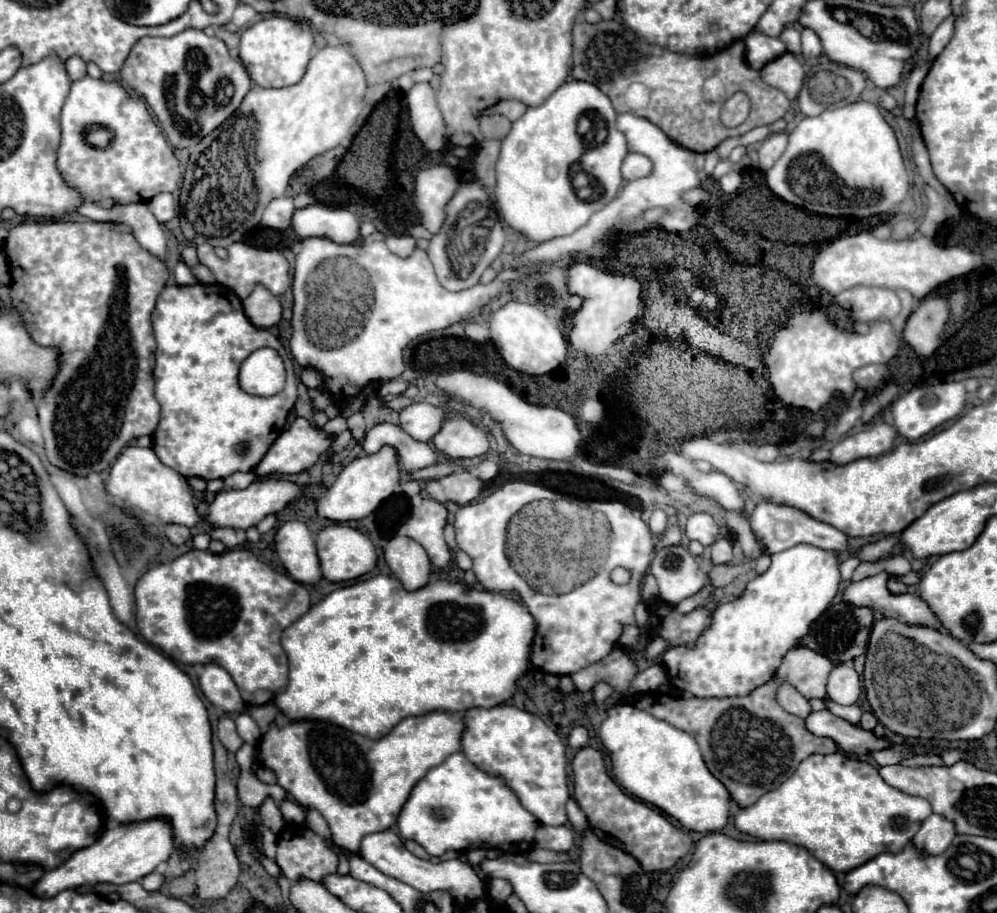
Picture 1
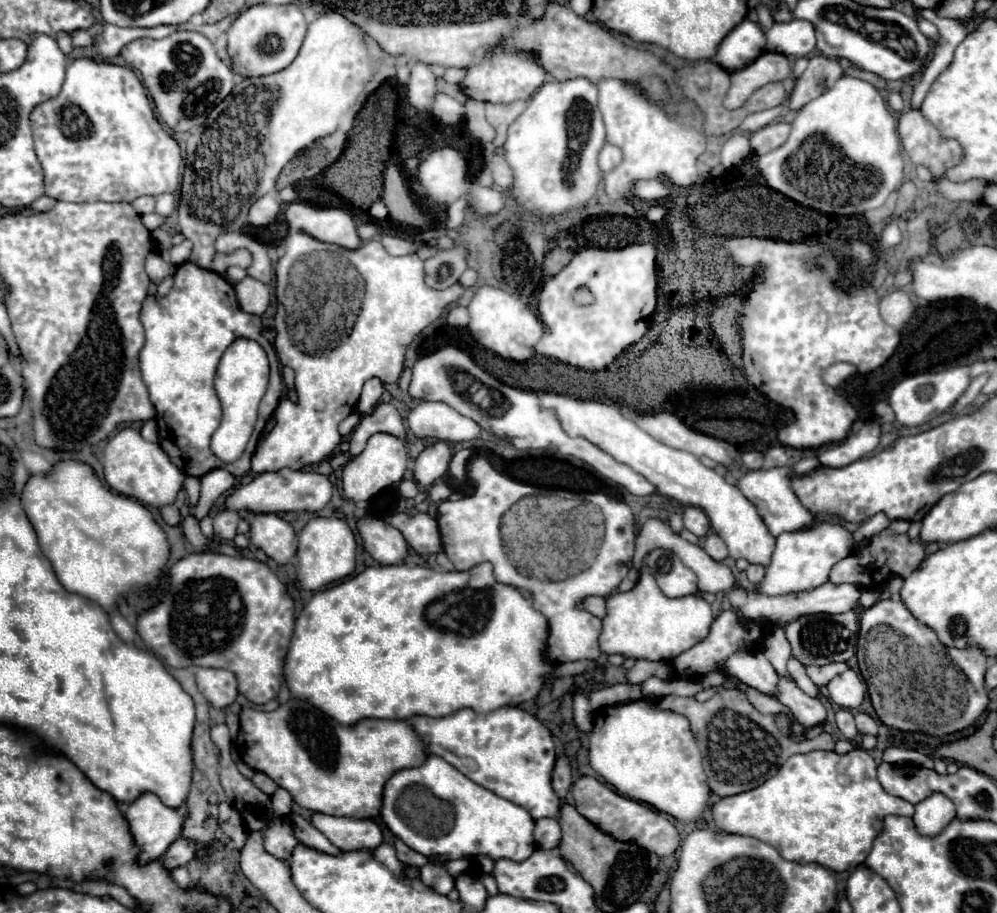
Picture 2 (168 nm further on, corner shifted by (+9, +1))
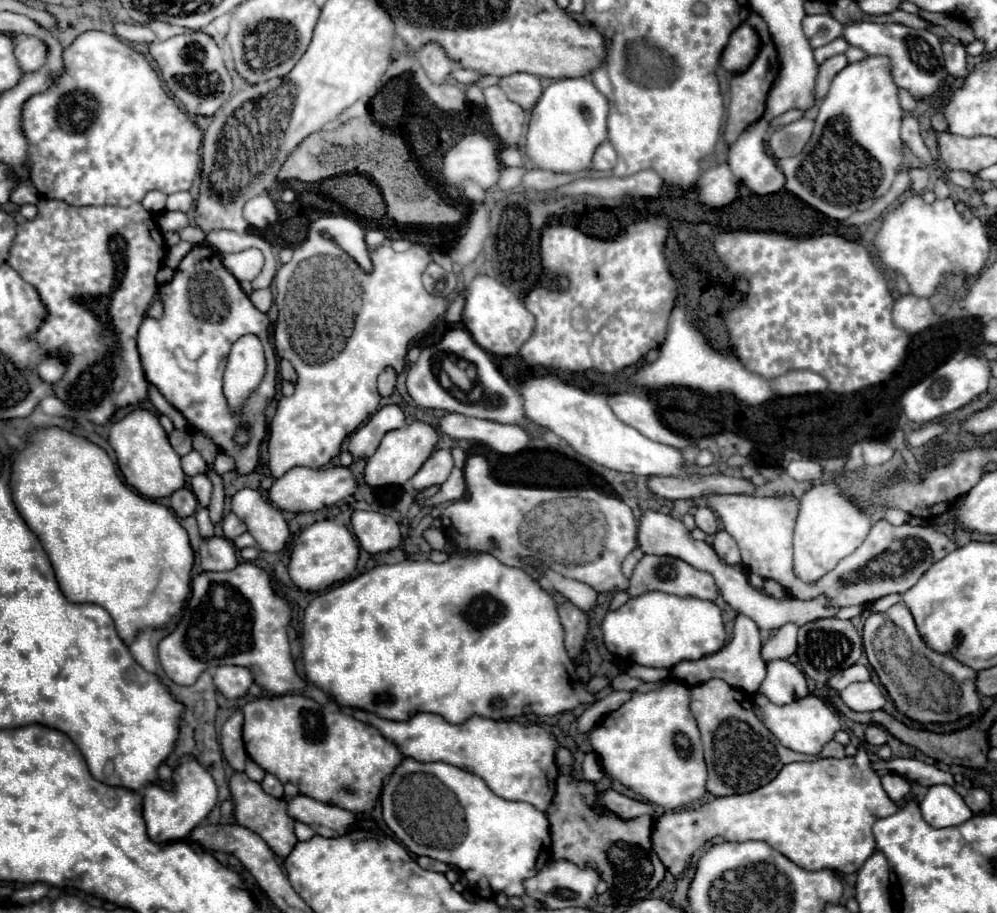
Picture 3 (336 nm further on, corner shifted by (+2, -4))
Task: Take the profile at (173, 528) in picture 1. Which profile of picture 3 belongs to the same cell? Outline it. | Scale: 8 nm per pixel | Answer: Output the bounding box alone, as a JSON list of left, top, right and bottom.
[171,488,197,518]

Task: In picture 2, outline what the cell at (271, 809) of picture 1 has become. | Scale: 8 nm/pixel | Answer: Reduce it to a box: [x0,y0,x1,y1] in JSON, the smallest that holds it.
[252,771,278,795]

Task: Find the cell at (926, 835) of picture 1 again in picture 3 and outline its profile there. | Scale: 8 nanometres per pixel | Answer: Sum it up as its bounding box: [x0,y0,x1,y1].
[919,786,973,828]

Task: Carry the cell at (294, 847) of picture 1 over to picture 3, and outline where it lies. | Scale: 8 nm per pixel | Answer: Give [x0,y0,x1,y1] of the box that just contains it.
[229,772,297,858]

